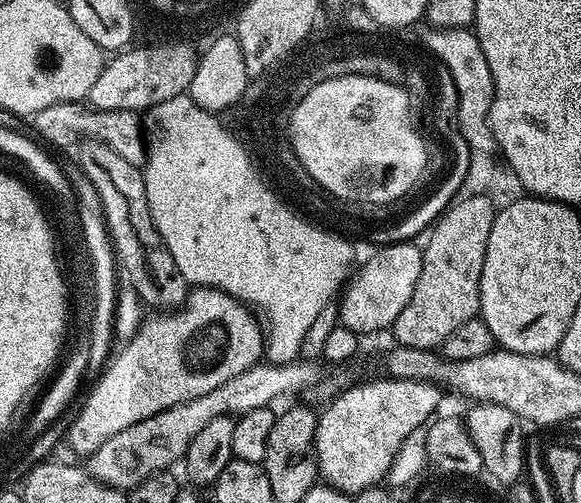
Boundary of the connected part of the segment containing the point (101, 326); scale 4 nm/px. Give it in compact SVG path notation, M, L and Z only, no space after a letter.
M73 166L65 168L66 180L69 181L70 188L74 190L75 197L78 199L79 213L82 215L83 221L84 248L91 259L92 285L94 285L94 312L90 315L90 332L88 332L91 344L88 352L87 372L91 376L97 377L106 370L108 360L112 355L110 346L116 343L114 307L118 304L120 280L118 280L118 263L114 260L114 247L110 244L110 235L106 232L106 219L102 216L102 203L98 200L98 191L90 184L89 177L85 175L87 172L81 166Z

